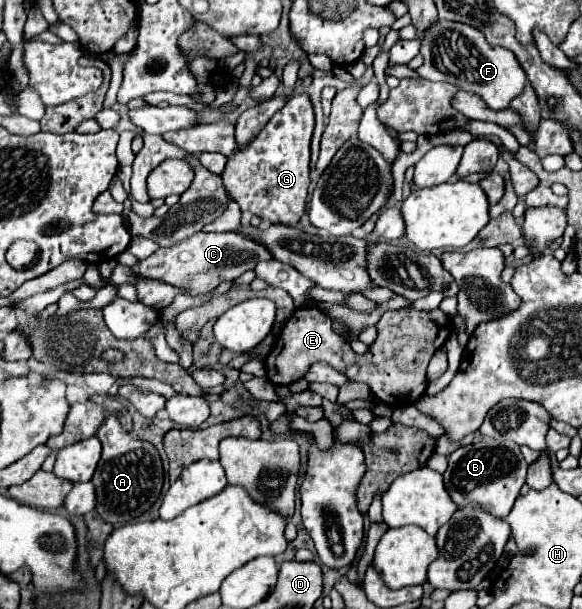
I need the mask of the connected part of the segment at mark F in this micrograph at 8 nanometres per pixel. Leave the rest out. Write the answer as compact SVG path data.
M437 20L423 32L419 42L421 42L421 56L425 62L415 72L421 78L451 82L465 92L481 96L483 102L493 110L507 108L511 98L515 98L515 94L519 94L519 90L523 90L527 82L525 70L517 62L515 54L511 54L511 50L507 48L491 46L485 40L483 32L479 32L473 26L461 22Z

